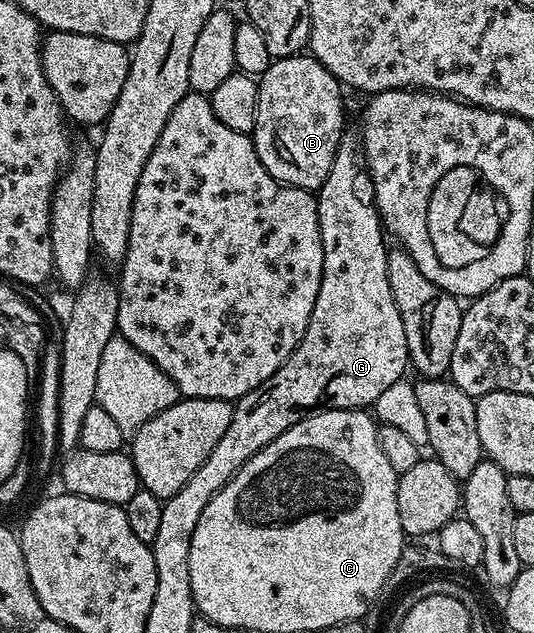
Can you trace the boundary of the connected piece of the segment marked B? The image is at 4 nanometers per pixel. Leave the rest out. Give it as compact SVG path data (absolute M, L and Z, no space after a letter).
M298 54L296 56L288 56L282 60L273 60L270 63L269 69L257 80L259 106L257 107L257 121L253 127L251 139L255 150L259 154L259 162L263 162L265 169L277 180L281 181L281 183L288 184L291 188L316 190L320 188L321 184L327 178L327 174L331 174L331 162L335 162L337 147L341 144L341 137L343 135L341 123L345 120L345 104L341 101L341 92L343 93L341 81L336 80L312 54Z

